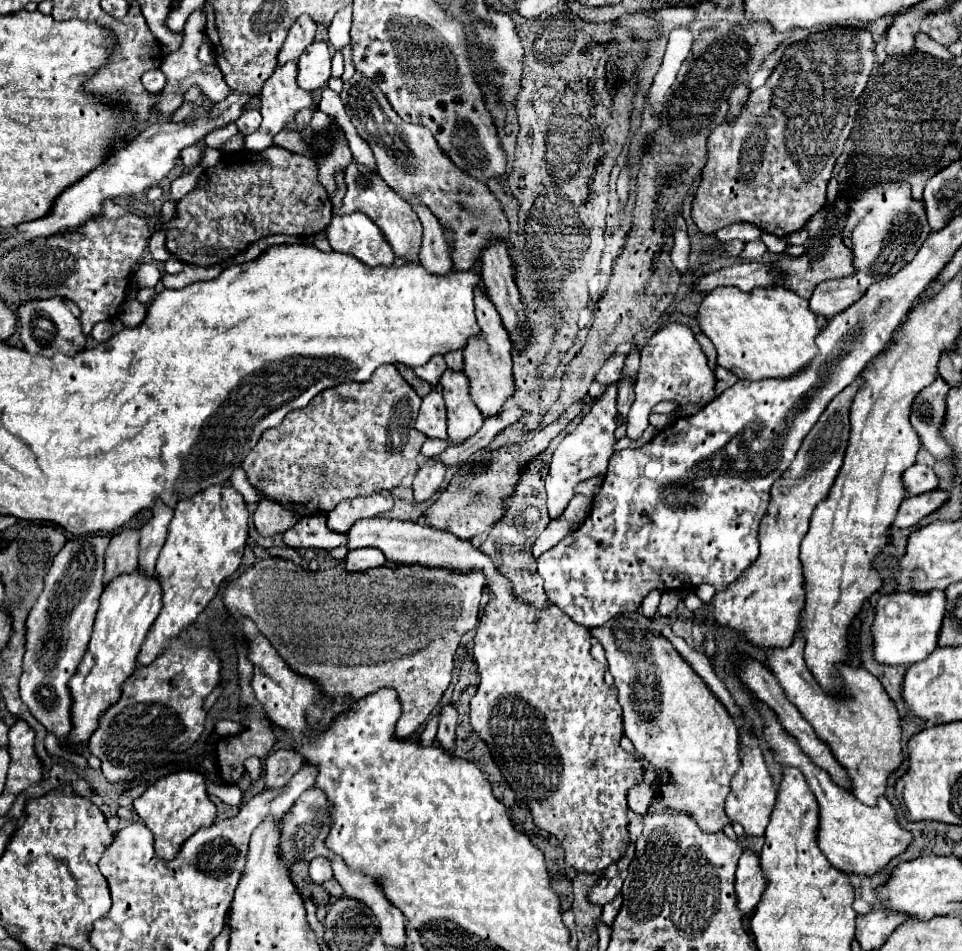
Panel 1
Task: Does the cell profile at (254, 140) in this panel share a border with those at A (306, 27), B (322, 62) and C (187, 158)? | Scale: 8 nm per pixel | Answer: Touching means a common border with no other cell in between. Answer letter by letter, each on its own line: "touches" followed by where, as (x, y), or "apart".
A: touches (287, 62)
B: touches (297, 80)
C: apart

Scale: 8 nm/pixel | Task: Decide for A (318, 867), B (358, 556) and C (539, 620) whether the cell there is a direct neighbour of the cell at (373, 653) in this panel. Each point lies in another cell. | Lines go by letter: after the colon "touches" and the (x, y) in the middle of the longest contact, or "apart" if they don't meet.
A: apart
B: touches (363, 570)
C: touches (446, 569)

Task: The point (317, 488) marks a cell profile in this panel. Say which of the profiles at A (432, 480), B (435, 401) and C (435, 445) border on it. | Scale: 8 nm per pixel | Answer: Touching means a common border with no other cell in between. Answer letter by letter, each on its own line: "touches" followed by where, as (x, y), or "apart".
A: touches (418, 467)
B: touches (415, 420)
C: touches (420, 448)

